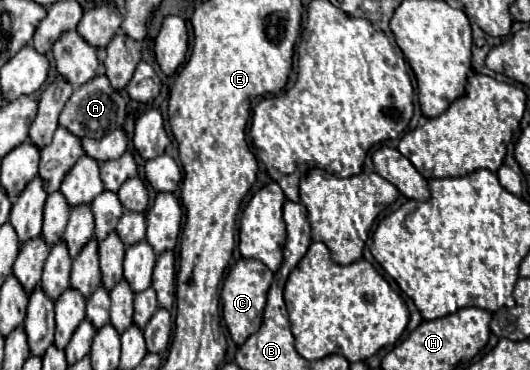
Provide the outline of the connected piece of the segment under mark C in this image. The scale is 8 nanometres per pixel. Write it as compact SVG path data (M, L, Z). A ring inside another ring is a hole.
M240 259L236 265L232 265L224 285L222 285L222 315L226 321L226 327L230 331L232 341L240 347L252 333L260 329L262 315L264 315L264 305L266 305L266 295L272 283L272 271L256 261L256 259Z

